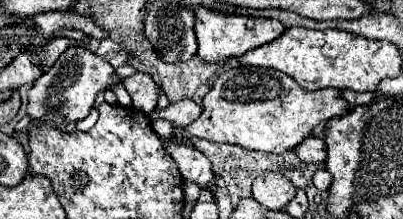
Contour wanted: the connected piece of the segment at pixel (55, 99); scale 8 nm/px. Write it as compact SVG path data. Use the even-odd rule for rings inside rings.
M83 45L69 47L67 51L63 51L59 55L55 65L39 81L35 81L33 89L29 91L27 115L31 119L41 119L47 113L47 109L53 107L53 109L61 109L61 111L65 109L67 123L69 121L79 121L79 119L87 117L89 111L93 109L97 93L109 89L111 85L115 85L119 81L121 81L121 77L117 75L115 67L107 59L103 59L97 53L85 49Z

